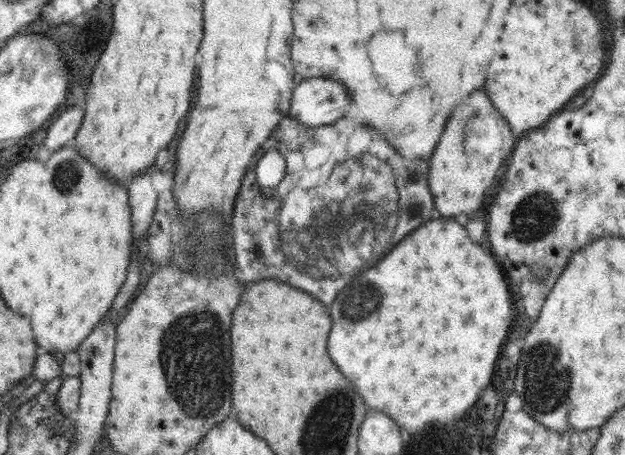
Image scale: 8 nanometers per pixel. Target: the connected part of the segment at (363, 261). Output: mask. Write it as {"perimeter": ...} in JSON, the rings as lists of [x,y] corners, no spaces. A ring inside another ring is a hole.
{"perimeter":[[[283,117],[281,122],[275,126],[271,135],[264,141],[264,144],[257,150],[257,153],[251,158],[251,161],[249,161],[248,169],[233,206],[229,234],[233,250],[235,250],[235,265],[239,268],[239,272],[241,272],[241,275],[239,275],[240,283],[249,286],[253,282],[267,278],[281,280],[281,282],[311,294],[329,307],[337,297],[337,294],[355,279],[360,272],[375,267],[379,259],[383,259],[389,251],[393,251],[393,245],[397,245],[397,241],[401,241],[403,237],[421,224],[440,218],[437,208],[435,208],[433,203],[433,193],[431,193],[428,185],[429,165],[430,163],[425,158],[415,158],[415,160],[403,158],[401,154],[397,154],[395,146],[389,144],[389,140],[383,137],[379,131],[373,131],[371,127],[365,127],[365,124],[355,122],[353,119],[342,118],[322,126],[305,126],[305,124],[293,117]],[[343,147],[351,156],[346,161],[343,161]],[[271,149],[281,152],[281,155],[285,157],[286,171],[282,187],[272,190],[271,197],[266,199],[264,193],[262,193],[262,188],[257,184],[255,166],[261,159],[261,156]]]}

